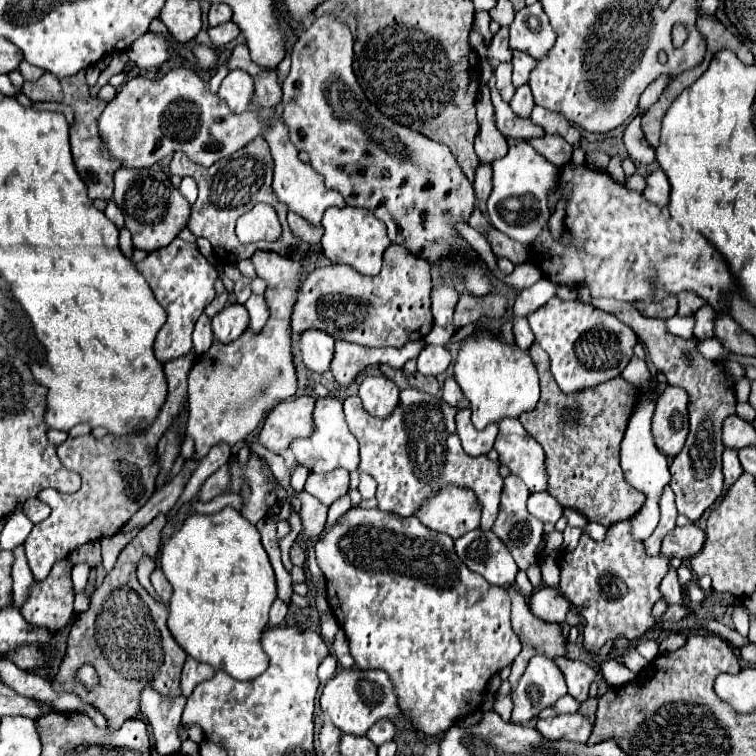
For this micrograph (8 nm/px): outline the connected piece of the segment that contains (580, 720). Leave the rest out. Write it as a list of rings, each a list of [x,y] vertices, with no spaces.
[[[581,713],[557,715],[553,719],[537,719],[535,727],[545,739],[551,739],[551,741],[565,739],[565,741],[577,741],[577,743],[585,743],[593,729],[589,719]]]

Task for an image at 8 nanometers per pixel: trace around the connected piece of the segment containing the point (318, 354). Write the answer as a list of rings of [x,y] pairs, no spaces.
[[[305,331],[301,337],[301,353],[303,353],[303,363],[315,371],[315,373],[325,373],[331,367],[333,355],[335,355],[335,341],[323,331]]]

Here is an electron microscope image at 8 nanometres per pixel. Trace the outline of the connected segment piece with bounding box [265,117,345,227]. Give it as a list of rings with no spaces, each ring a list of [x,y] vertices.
[[[277,117],[273,127],[265,133],[265,139],[271,147],[271,155],[273,155],[273,161],[275,161],[275,175],[273,175],[273,193],[277,195],[277,199],[281,203],[287,205],[289,211],[297,213],[299,217],[303,217],[305,221],[309,221],[313,227],[319,227],[321,225],[321,217],[323,217],[323,211],[331,205],[335,207],[345,207],[345,201],[343,197],[337,193],[337,191],[329,191],[323,183],[323,177],[319,173],[315,173],[315,169],[309,165],[309,163],[303,163],[299,161],[297,157],[297,149],[295,145],[289,141],[289,135],[287,135],[287,127],[281,123],[281,119]]]

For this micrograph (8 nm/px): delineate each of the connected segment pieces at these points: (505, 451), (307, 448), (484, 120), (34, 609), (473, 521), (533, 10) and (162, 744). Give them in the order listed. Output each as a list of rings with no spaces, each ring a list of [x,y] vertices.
[[[503,419],[499,423],[499,435],[495,439],[495,451],[499,453],[499,463],[507,465],[513,475],[521,477],[531,493],[547,489],[547,477],[545,477],[545,467],[543,467],[545,453],[543,453],[541,445],[523,429],[519,419]]]
[[[319,397],[315,403],[313,419],[315,419],[315,433],[309,439],[295,439],[291,443],[295,459],[313,473],[329,473],[337,467],[355,471],[359,465],[359,445],[353,433],[347,429],[341,401],[337,397]]]
[[[483,85],[477,99],[479,133],[475,137],[475,153],[481,163],[493,163],[495,159],[507,153],[507,141],[495,125],[495,109],[489,95],[491,95],[489,87]]]
[[[67,559],[53,565],[45,581],[37,581],[31,587],[31,597],[21,607],[21,615],[39,627],[59,631],[73,615],[73,591],[71,591],[71,565]]]
[[[449,485],[449,489],[441,489],[439,495],[427,499],[417,511],[417,517],[429,529],[457,539],[479,527],[481,505],[473,491]]]
[[[539,1],[515,13],[515,19],[509,27],[509,45],[513,47],[515,41],[517,51],[529,53],[533,59],[541,61],[555,45],[555,39],[557,35]]]
[[[146,687],[141,692],[140,714],[147,719],[155,737],[155,747],[161,755],[173,755],[181,747],[179,725],[183,713],[183,695],[163,697],[157,691]]]

